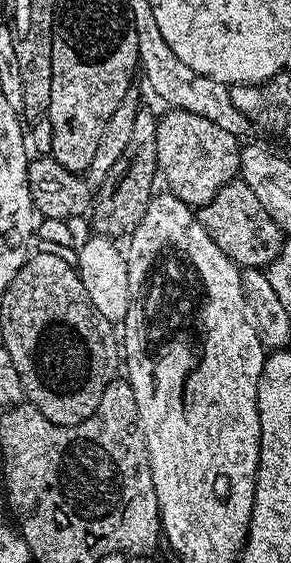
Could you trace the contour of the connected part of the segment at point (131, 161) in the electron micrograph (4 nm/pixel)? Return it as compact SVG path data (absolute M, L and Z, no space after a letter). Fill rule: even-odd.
M140 109L136 113L129 145L126 145L120 159L97 188L99 196L96 199L94 196L93 210L89 215L89 220L91 219L92 225L95 226L94 234L108 237L116 237L115 235L130 237L137 229L141 217L145 217L147 203L153 194L151 186L154 185L155 179L157 183L156 122L156 112Z

